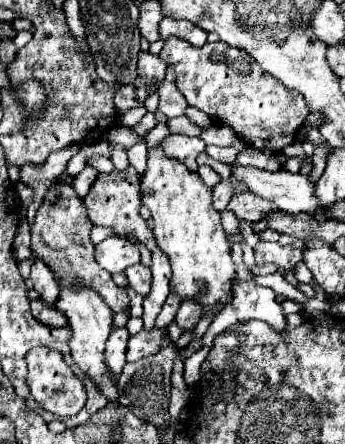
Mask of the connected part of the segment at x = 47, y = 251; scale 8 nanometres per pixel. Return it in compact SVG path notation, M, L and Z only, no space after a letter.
M54 183L48 189L48 195L44 197L36 221L34 221L34 233L32 233L32 251L38 259L42 259L54 273L62 275L64 279L80 279L86 287L100 293L106 305L112 309L112 313L128 311L128 295L122 287L118 287L110 273L104 271L96 259L94 259L94 245L90 241L90 229L92 223L84 211L82 199L74 193L74 189L66 183Z

